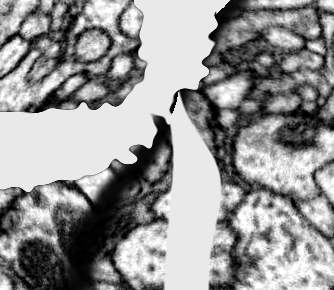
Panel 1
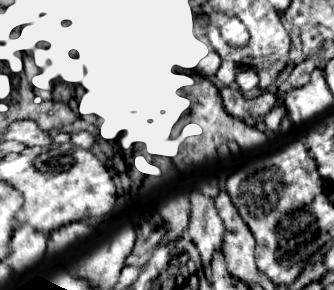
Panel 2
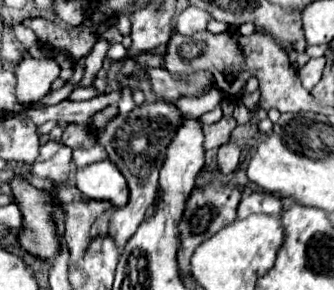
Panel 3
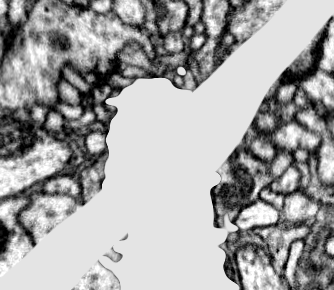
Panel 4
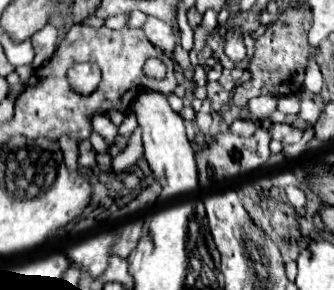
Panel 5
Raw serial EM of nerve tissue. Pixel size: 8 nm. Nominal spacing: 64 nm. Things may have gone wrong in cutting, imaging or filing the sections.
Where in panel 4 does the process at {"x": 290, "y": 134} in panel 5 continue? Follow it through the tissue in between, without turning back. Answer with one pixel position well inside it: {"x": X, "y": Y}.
{"x": 291, "y": 136}

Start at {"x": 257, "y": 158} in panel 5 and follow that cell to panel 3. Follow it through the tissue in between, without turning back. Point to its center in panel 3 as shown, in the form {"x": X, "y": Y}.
{"x": 135, "y": 142}

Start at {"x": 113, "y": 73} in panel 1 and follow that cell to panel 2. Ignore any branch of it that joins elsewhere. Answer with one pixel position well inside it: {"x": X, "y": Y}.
{"x": 247, "y": 78}

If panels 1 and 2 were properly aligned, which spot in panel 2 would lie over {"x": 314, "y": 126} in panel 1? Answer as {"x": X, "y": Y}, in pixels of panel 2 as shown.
{"x": 47, "y": 153}

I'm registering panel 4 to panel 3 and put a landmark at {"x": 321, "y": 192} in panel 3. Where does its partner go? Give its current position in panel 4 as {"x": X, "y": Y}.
{"x": 8, "y": 181}

